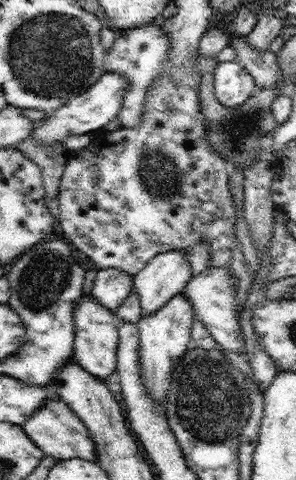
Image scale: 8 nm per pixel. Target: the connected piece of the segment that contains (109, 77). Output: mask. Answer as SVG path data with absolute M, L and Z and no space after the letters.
M105 72L85 93L70 99L61 105L55 113L49 115L43 126L34 128L31 133L40 145L62 144L71 135L81 135L104 128L109 122L119 116L125 91L129 89L129 80L121 72Z

